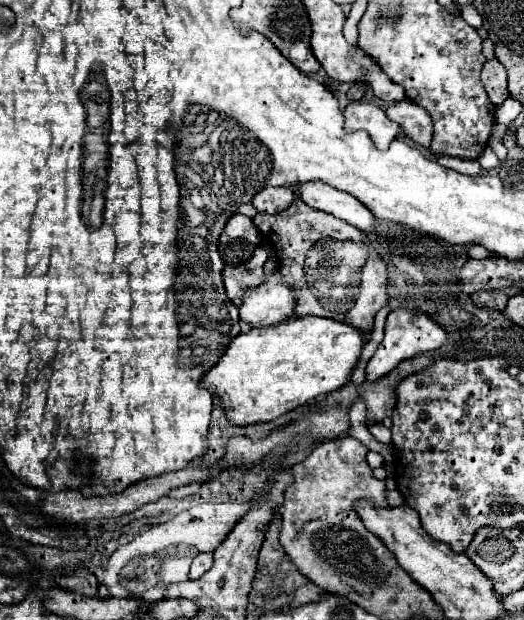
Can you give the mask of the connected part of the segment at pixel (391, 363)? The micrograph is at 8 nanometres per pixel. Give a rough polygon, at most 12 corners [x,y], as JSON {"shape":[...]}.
{"shape":[[395,310],[367,362],[377,382],[403,360],[437,350],[445,330],[425,314]]}

